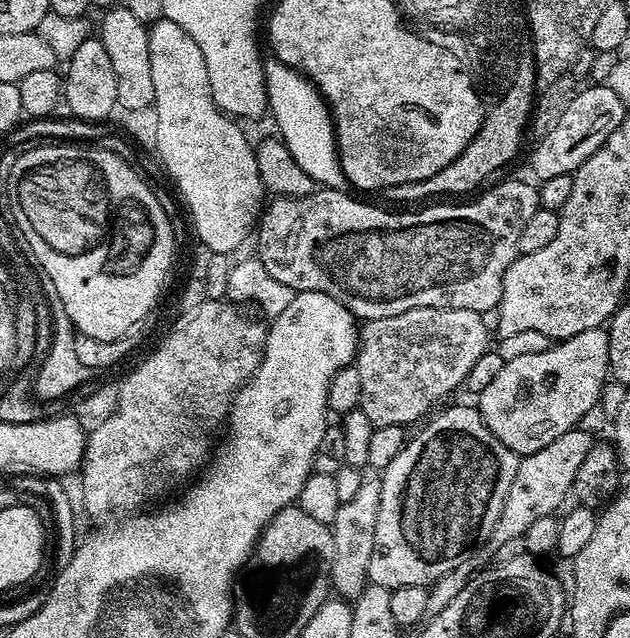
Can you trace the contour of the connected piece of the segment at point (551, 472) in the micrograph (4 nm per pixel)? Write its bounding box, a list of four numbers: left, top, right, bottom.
[428,429,593,616]

